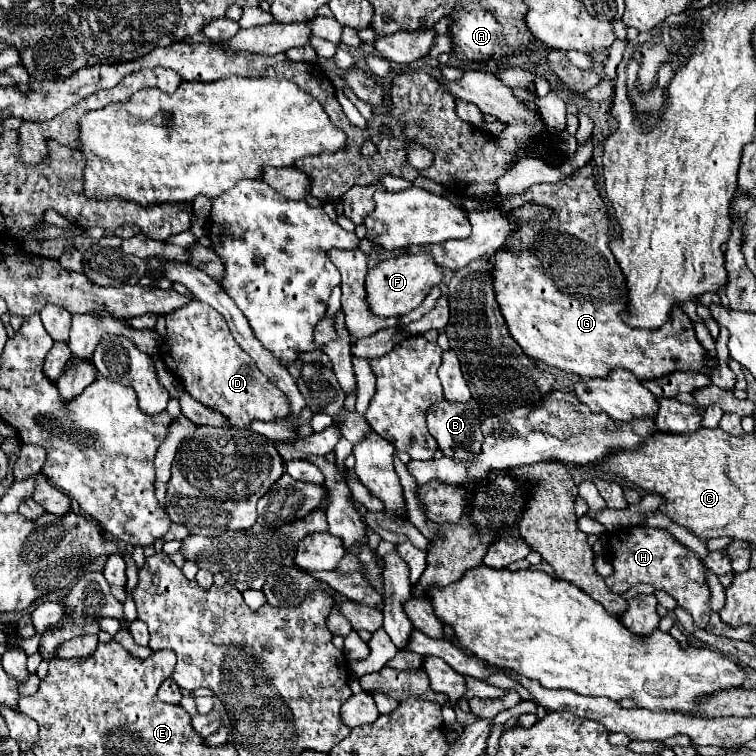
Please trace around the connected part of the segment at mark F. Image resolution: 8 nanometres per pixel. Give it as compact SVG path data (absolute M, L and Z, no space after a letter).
M404 253L396 255L392 259L386 259L372 267L366 275L366 293L368 293L368 305L372 313L380 317L392 317L392 315L406 315L408 311L416 309L424 297L430 293L432 287L440 285L444 279L442 269L434 265L430 253Z

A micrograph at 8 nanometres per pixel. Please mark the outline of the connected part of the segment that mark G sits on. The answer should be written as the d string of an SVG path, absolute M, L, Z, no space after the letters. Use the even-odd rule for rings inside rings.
M584 165L584 169L574 171L570 179L560 183L540 183L522 195L508 197L502 205L498 205L498 209L512 211L526 203L552 207L552 221L522 225L522 229L512 235L510 249L498 251L492 261L496 265L494 287L502 315L512 337L528 357L550 367L578 373L580 377L608 377L610 371L618 367L634 373L638 381L658 379L674 371L702 371L708 355L696 339L690 317L682 309L674 309L674 317L670 317L662 329L650 331L626 325L626 277L622 277L622 269L610 251L610 237L614 237L616 229L608 217L602 197L598 195L590 165Z

